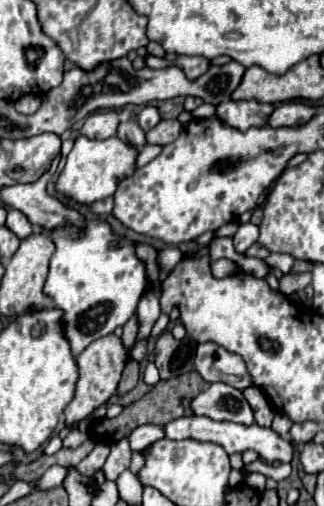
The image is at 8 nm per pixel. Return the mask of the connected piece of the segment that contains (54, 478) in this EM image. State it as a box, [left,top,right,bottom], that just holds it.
[40,466,68,490]

